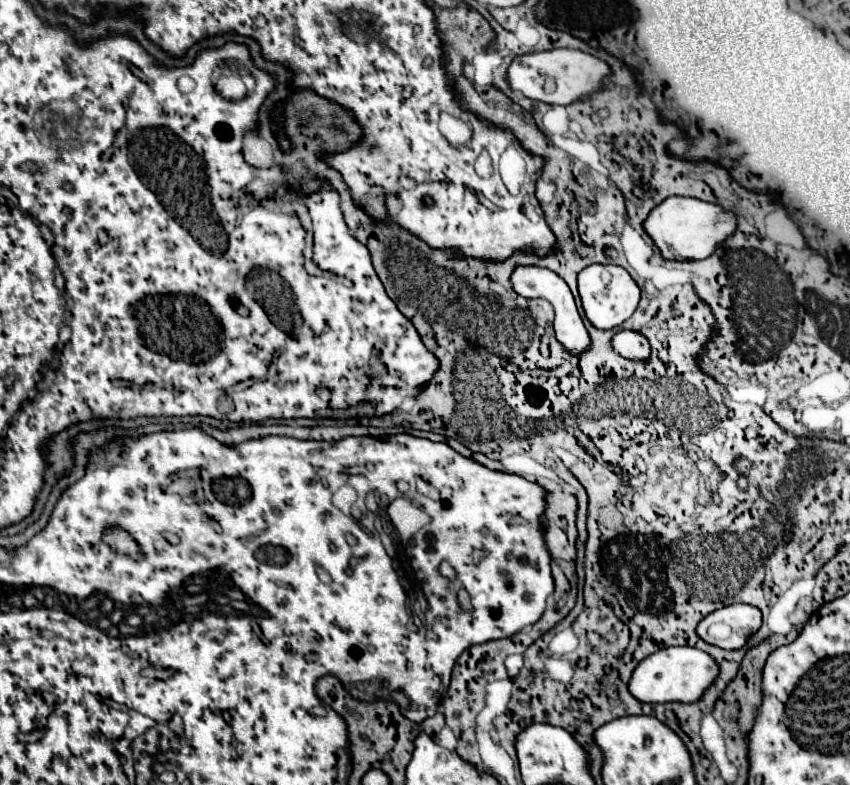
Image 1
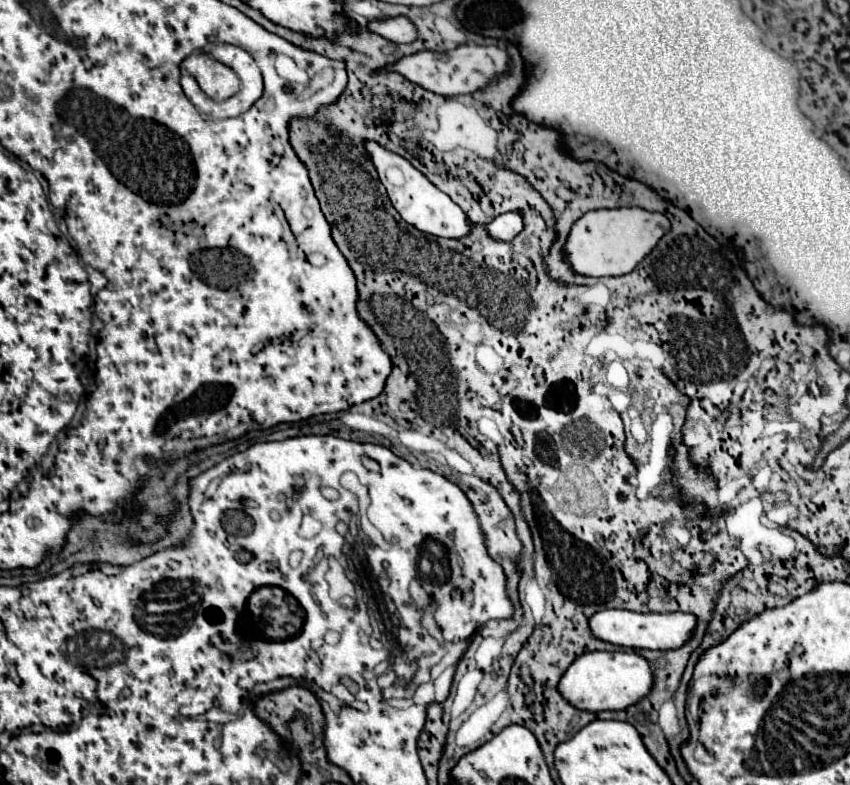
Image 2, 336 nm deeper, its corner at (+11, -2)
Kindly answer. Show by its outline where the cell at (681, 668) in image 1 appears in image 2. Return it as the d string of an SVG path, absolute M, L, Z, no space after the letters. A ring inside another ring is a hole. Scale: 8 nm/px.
M587 652L571 662L561 676L557 690L575 708L587 712L625 710L649 694L653 674L649 662L635 652Z

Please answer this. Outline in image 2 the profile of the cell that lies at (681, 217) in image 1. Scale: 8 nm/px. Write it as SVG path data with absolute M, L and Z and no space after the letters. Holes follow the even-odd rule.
M641 208L593 210L583 214L569 230L563 254L571 270L583 276L621 276L631 272L669 230L669 220L659 212Z

